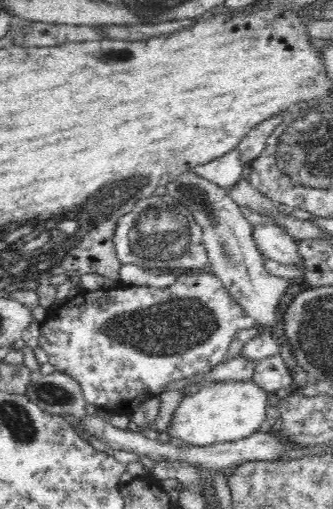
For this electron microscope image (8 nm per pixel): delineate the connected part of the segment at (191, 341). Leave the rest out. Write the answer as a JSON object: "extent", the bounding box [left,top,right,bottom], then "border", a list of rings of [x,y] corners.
{"extent":[38,271,256,417],"border":[[[195,271],[186,274],[180,272],[175,282],[171,286],[166,287],[120,285],[109,287],[107,290],[103,288],[94,293],[92,291],[80,290],[75,296],[68,298],[65,302],[48,310],[45,320],[40,324],[38,346],[48,354],[48,362],[53,364],[56,371],[69,375],[79,382],[81,389],[83,389],[86,402],[89,405],[95,405],[101,408],[108,415],[117,414],[131,417],[131,414],[142,403],[159,396],[159,392],[163,392],[163,387],[167,386],[169,382],[183,380],[183,378],[209,372],[215,365],[221,364],[221,362],[228,358],[228,348],[236,332],[241,329],[253,328],[256,326],[256,323],[256,320],[251,318],[245,312],[245,309],[229,294],[221,279],[214,273],[207,274],[207,272]]]}

